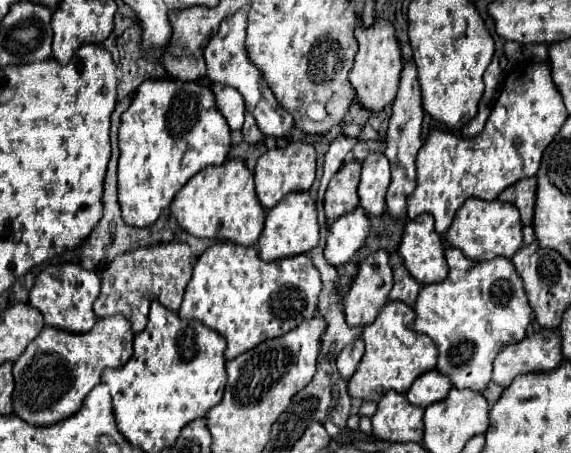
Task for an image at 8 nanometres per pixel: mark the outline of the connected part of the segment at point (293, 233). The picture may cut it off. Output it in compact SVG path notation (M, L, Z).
M291 193L277 207L271 207L265 217L265 227L257 243L257 253L263 261L277 261L301 253L309 253L319 243L319 223L315 201L309 193Z

